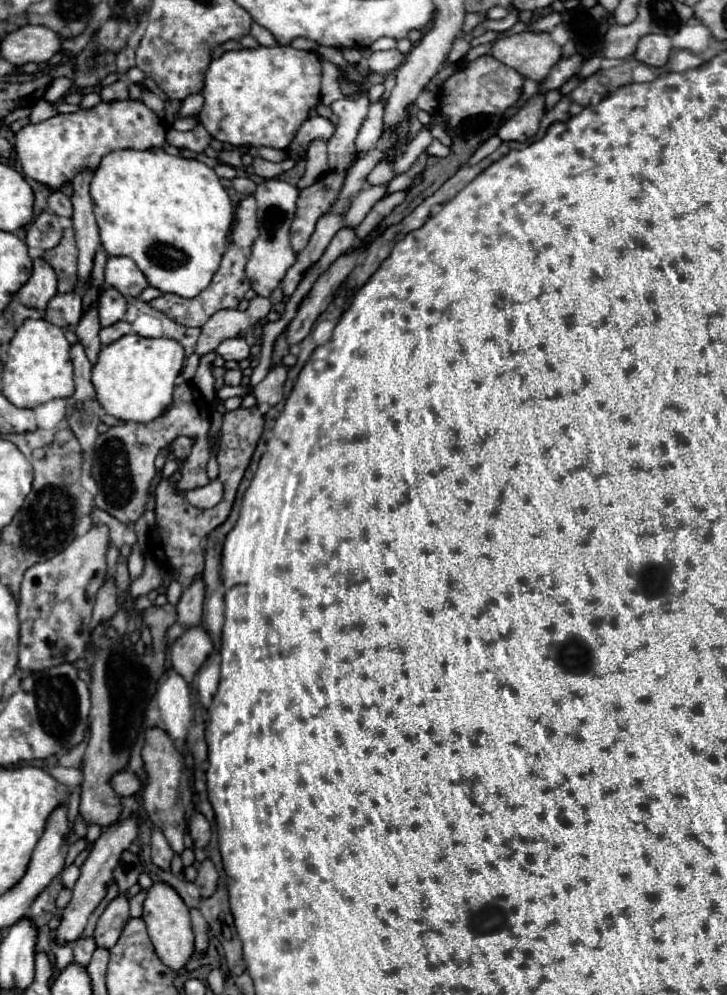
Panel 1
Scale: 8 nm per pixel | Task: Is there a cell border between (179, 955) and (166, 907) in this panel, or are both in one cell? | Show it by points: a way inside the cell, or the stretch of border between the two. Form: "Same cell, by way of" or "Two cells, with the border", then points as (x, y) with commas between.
Same cell, by way of (175, 951), (180, 923)

